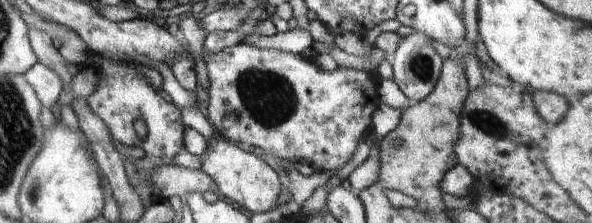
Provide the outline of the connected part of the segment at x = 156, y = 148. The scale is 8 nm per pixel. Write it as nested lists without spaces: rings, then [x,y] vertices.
[[[103,59],[103,65],[98,71],[103,73],[103,82],[99,85],[99,89],[95,89],[89,97],[86,97],[91,111],[107,125],[109,133],[114,139],[119,139],[125,145],[135,146],[139,144],[139,137],[135,132],[135,121],[141,119],[150,129],[148,138],[153,139],[153,155],[144,156],[140,159],[125,158],[124,169],[127,173],[129,183],[133,189],[139,193],[143,203],[148,207],[151,203],[158,201],[159,198],[151,195],[153,187],[149,183],[149,173],[157,167],[157,165],[174,165],[175,155],[183,149],[183,133],[186,126],[181,120],[180,109],[161,91],[153,89],[147,78],[136,68],[136,64],[132,63],[115,63],[115,61],[107,61]]]

